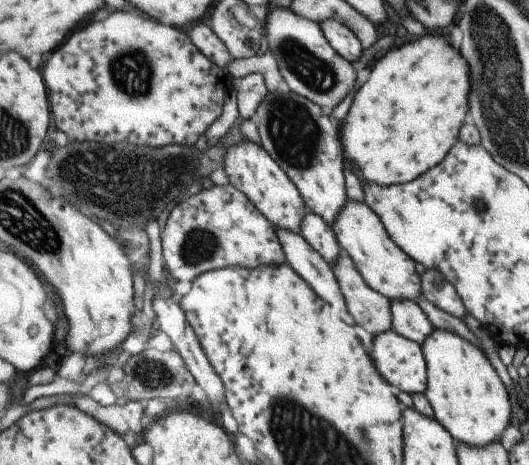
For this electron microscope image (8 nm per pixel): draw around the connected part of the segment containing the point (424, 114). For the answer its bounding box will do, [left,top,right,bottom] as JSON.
[342,31,472,185]

